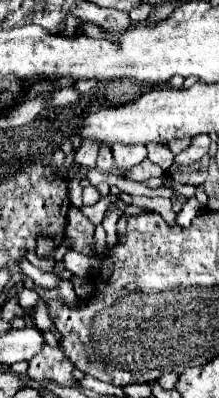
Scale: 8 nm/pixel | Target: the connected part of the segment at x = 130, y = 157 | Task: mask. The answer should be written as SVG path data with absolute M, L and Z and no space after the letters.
M112 144L112 154L114 154L114 162L116 168L120 172L140 164L146 158L146 148L140 144Z

